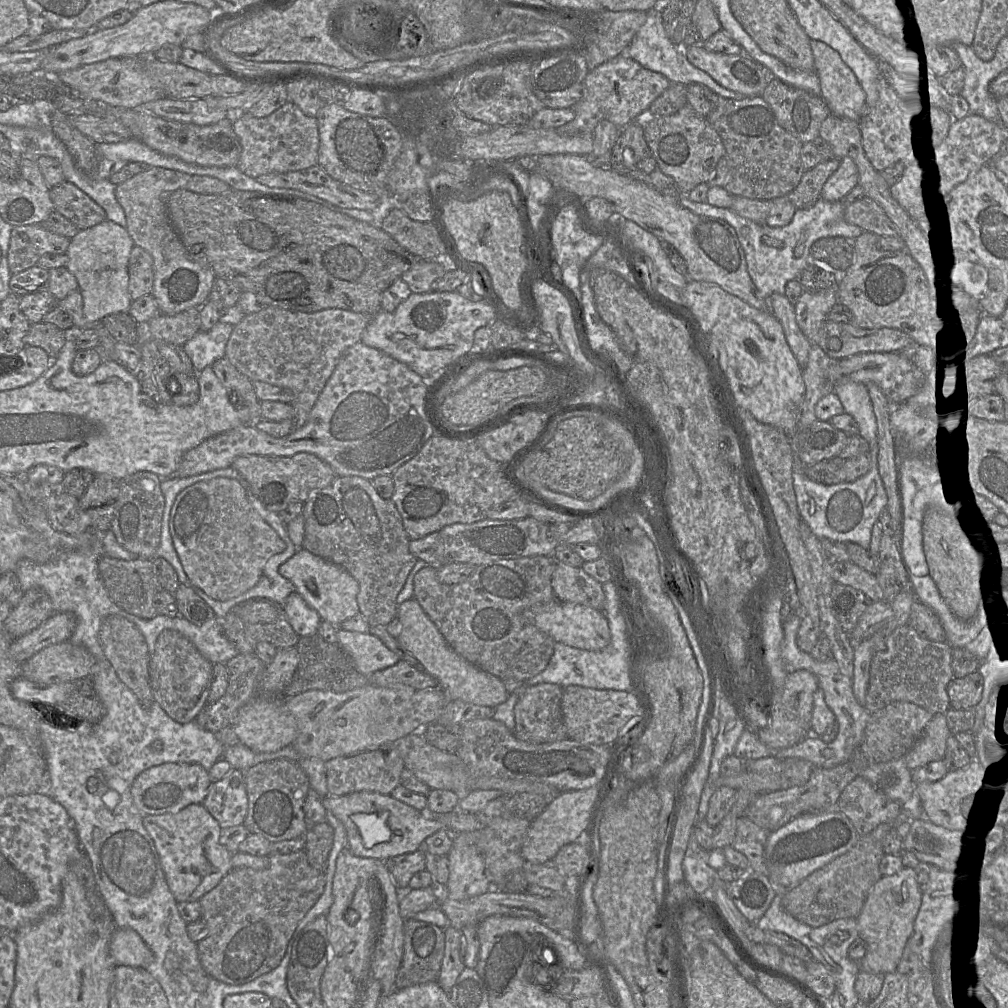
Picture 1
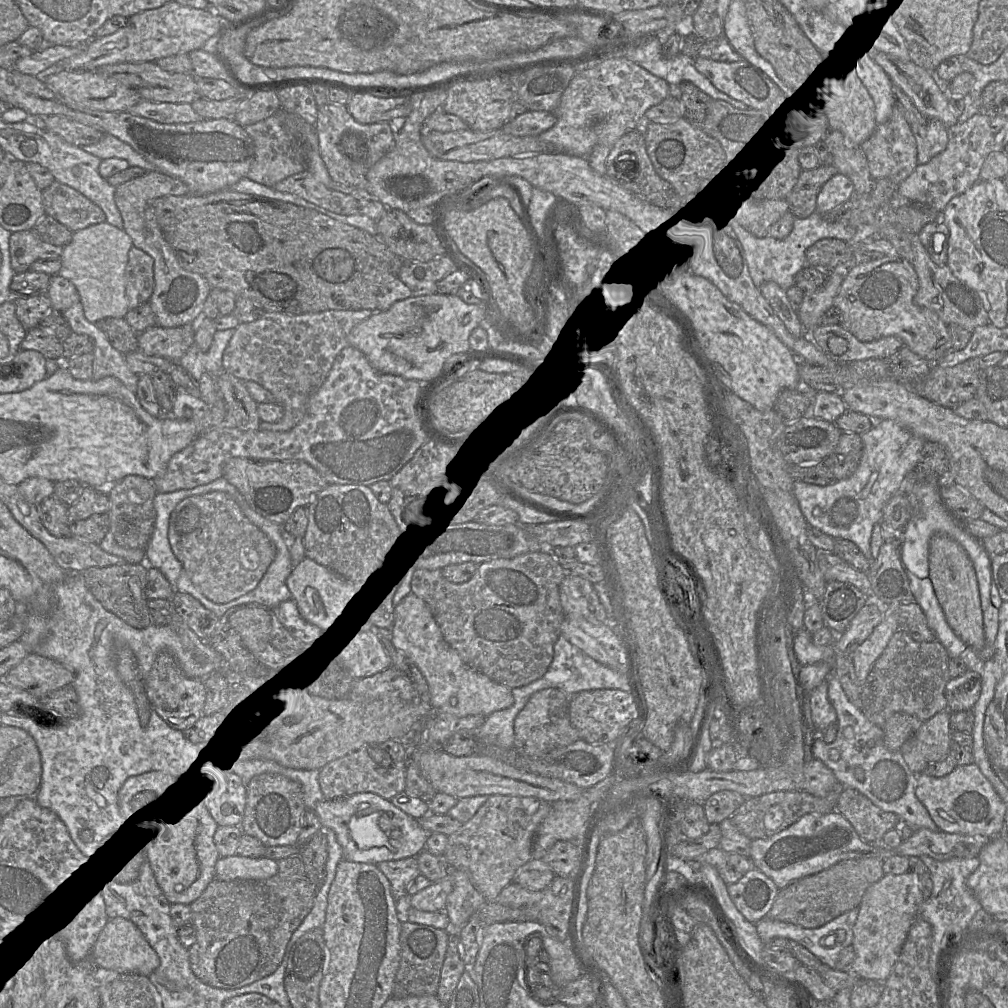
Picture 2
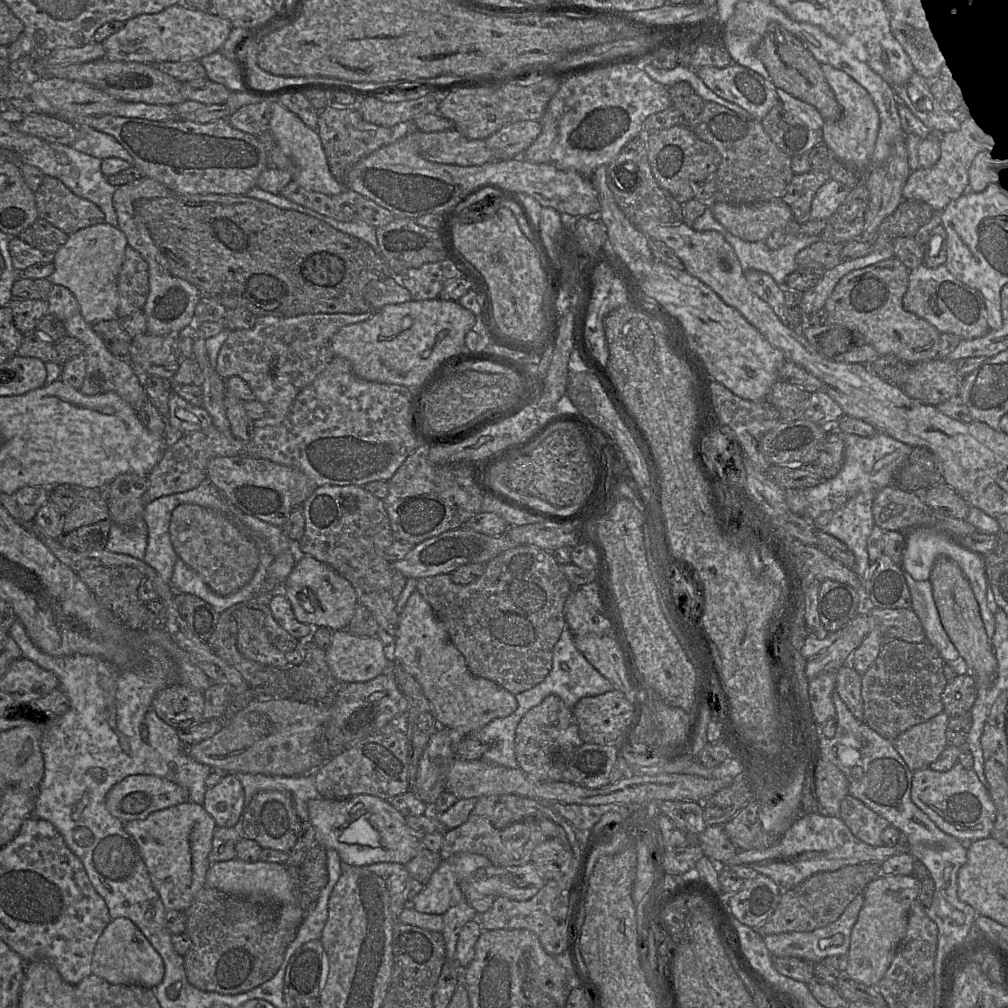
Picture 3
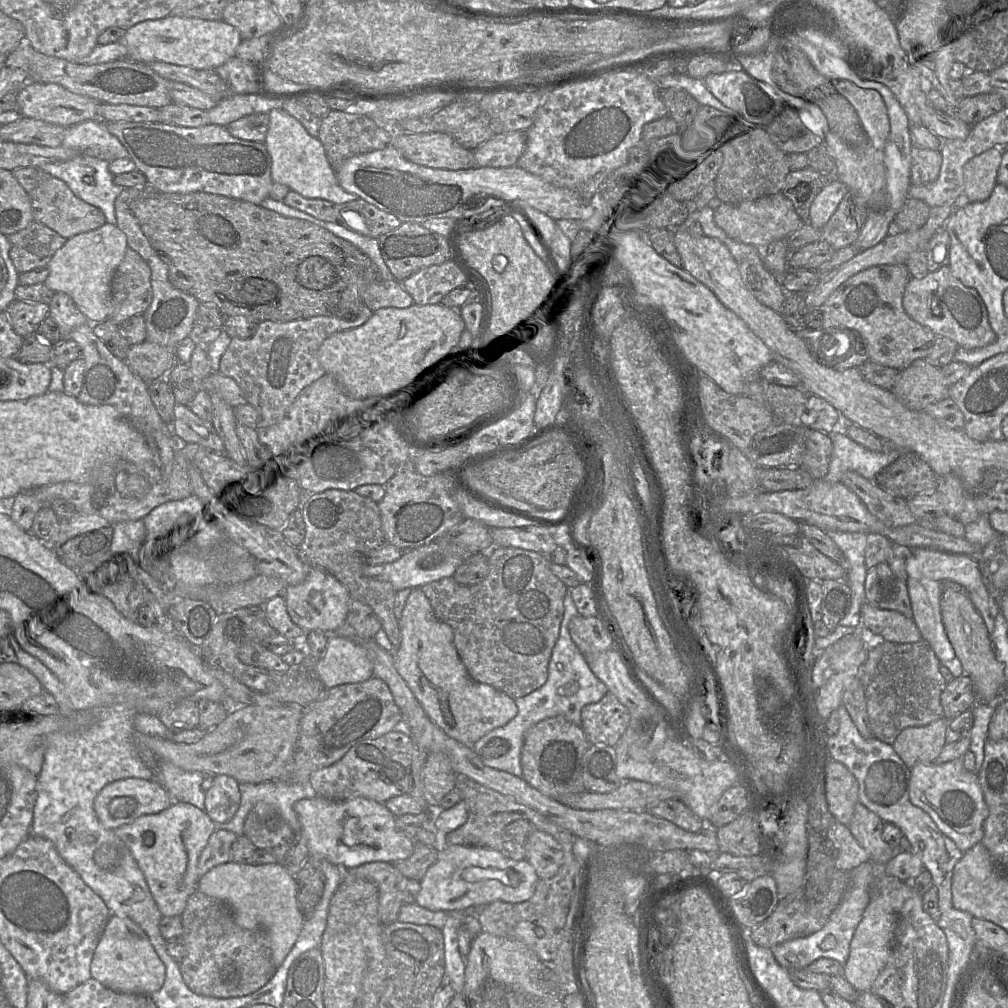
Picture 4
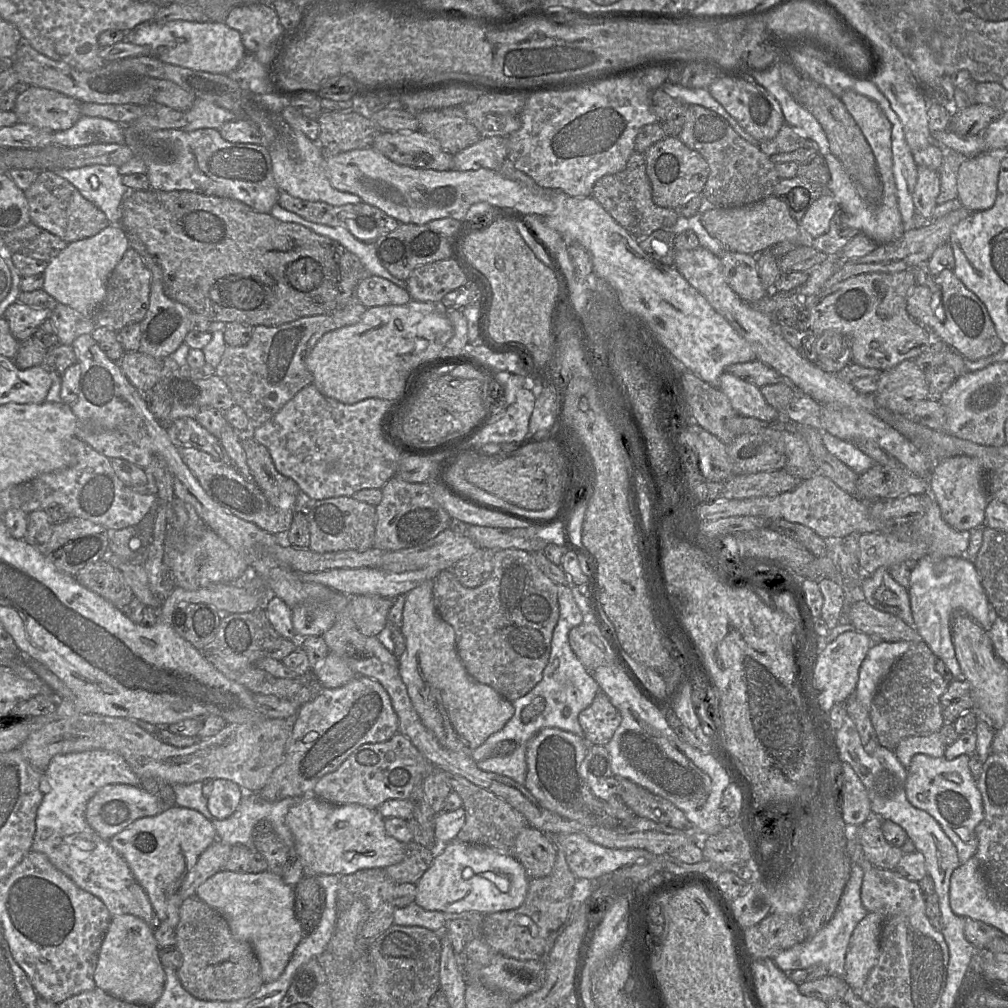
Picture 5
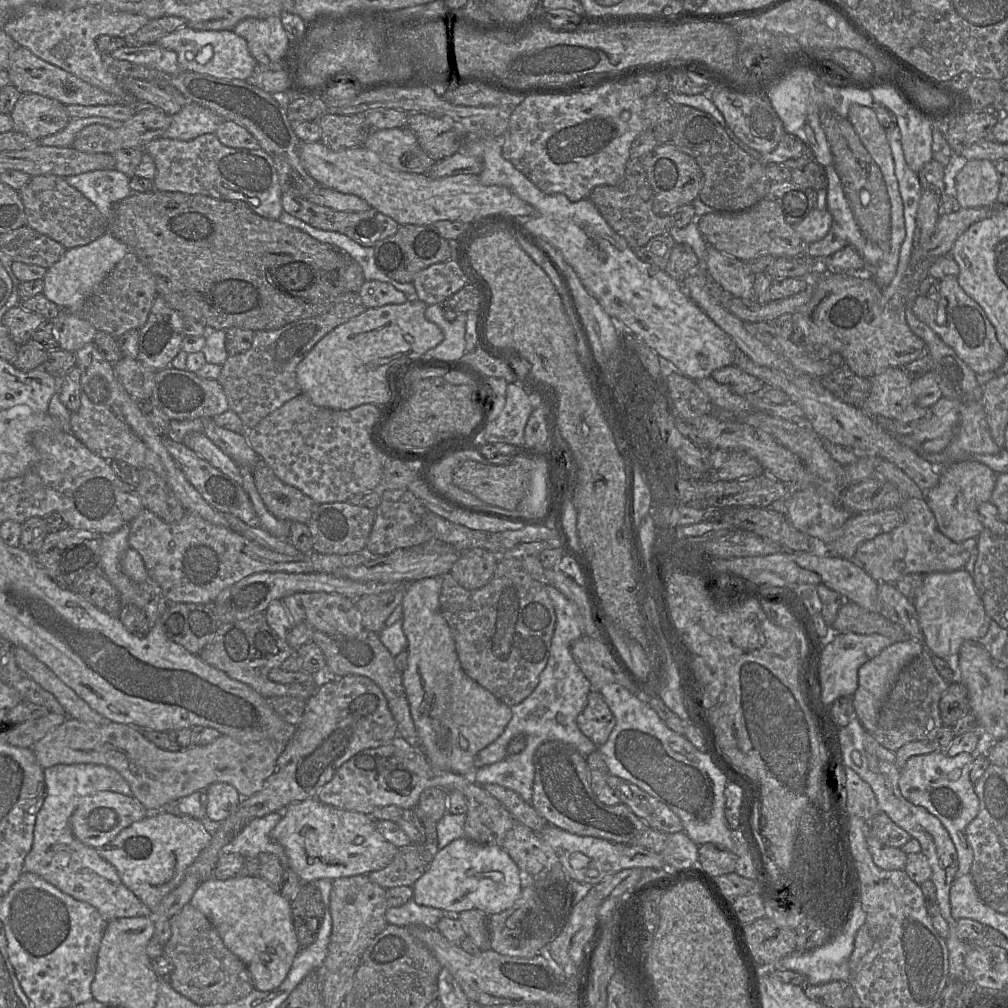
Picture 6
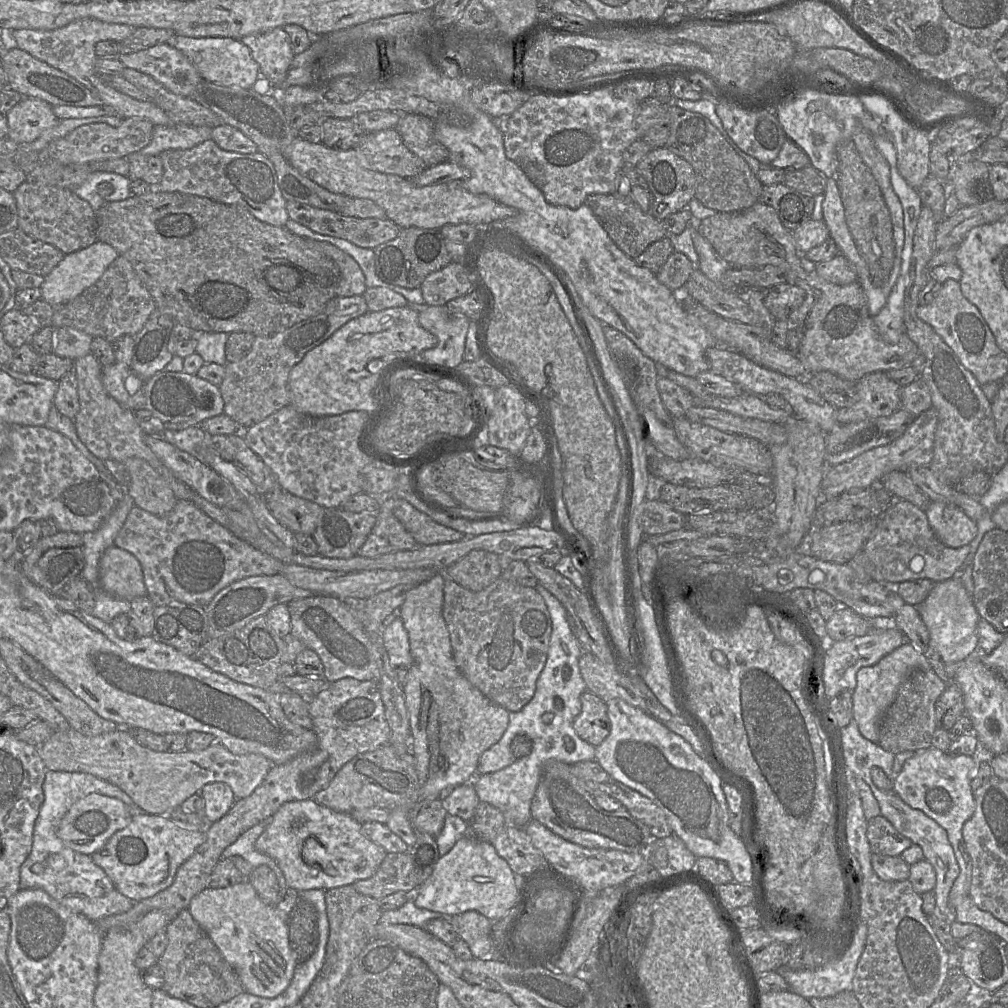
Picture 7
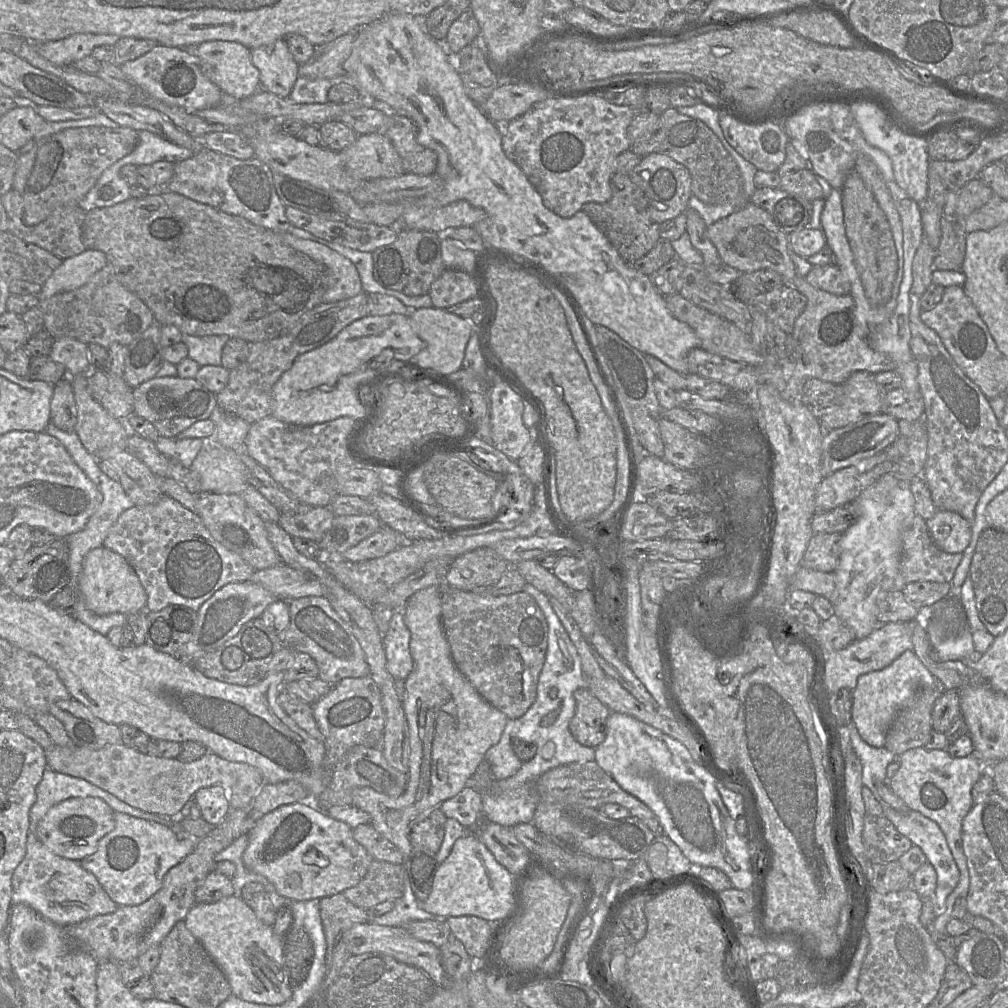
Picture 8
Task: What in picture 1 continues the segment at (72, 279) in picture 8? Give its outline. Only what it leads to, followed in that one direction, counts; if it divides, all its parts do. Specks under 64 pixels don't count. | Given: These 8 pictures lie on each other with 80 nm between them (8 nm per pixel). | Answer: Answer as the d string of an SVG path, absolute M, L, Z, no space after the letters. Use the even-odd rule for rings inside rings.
M105 220L85 230L80 230L66 251L66 268L75 276L83 299L83 314L87 322L97 324L105 316L128 312L132 299L128 291L128 261L135 246L126 228Z

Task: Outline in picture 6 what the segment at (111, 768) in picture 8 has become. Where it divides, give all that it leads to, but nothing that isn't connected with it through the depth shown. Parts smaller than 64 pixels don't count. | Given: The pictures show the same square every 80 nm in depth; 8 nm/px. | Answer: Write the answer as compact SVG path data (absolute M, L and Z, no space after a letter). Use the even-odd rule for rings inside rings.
M67 718L32 746L35 757L43 769L59 764L97 764L116 770L129 784L132 795L149 813L156 813L165 804L177 801L194 792L204 791L215 782L230 784L242 798L247 798L262 789L266 780L274 772L276 762L285 748L285 745L271 740L239 743L233 738L221 734L207 745L191 745L179 751L167 751L157 747L146 739L141 731L130 725L115 722L96 725L72 718Z

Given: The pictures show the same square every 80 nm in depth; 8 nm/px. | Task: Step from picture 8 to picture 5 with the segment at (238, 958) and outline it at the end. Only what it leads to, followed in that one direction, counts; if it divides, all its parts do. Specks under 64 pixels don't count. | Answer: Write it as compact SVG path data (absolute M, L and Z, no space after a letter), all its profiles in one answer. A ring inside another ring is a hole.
M222 869L205 880L195 896L223 916L236 939L251 945L264 982L273 982L281 976L303 938L294 913L294 887L269 870L237 873Z

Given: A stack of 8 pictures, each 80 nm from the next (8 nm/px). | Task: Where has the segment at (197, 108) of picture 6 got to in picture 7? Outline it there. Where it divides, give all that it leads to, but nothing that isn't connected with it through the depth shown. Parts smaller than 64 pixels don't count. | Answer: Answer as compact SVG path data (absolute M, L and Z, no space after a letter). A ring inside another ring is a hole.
M180 123L154 125L150 143L138 152L150 157L159 156L167 150L190 149L211 139L212 129L208 126L189 126Z

